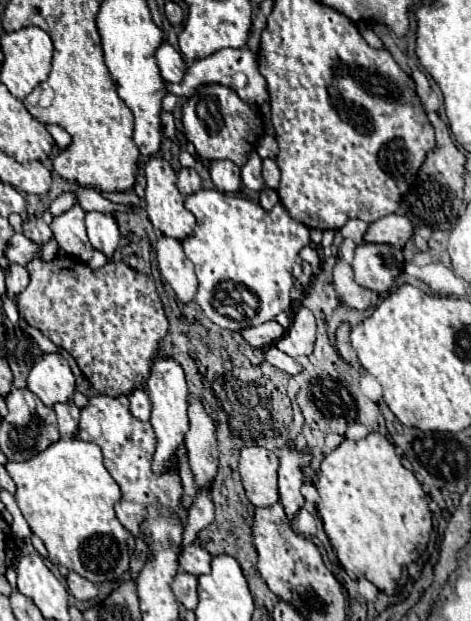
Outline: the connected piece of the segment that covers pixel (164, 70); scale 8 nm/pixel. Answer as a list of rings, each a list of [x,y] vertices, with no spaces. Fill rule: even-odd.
[[[162,43],[158,47],[156,61],[158,61],[158,67],[160,67],[160,73],[162,73],[164,81],[182,83],[184,73],[186,73],[186,65],[184,65],[182,55],[170,43]]]

